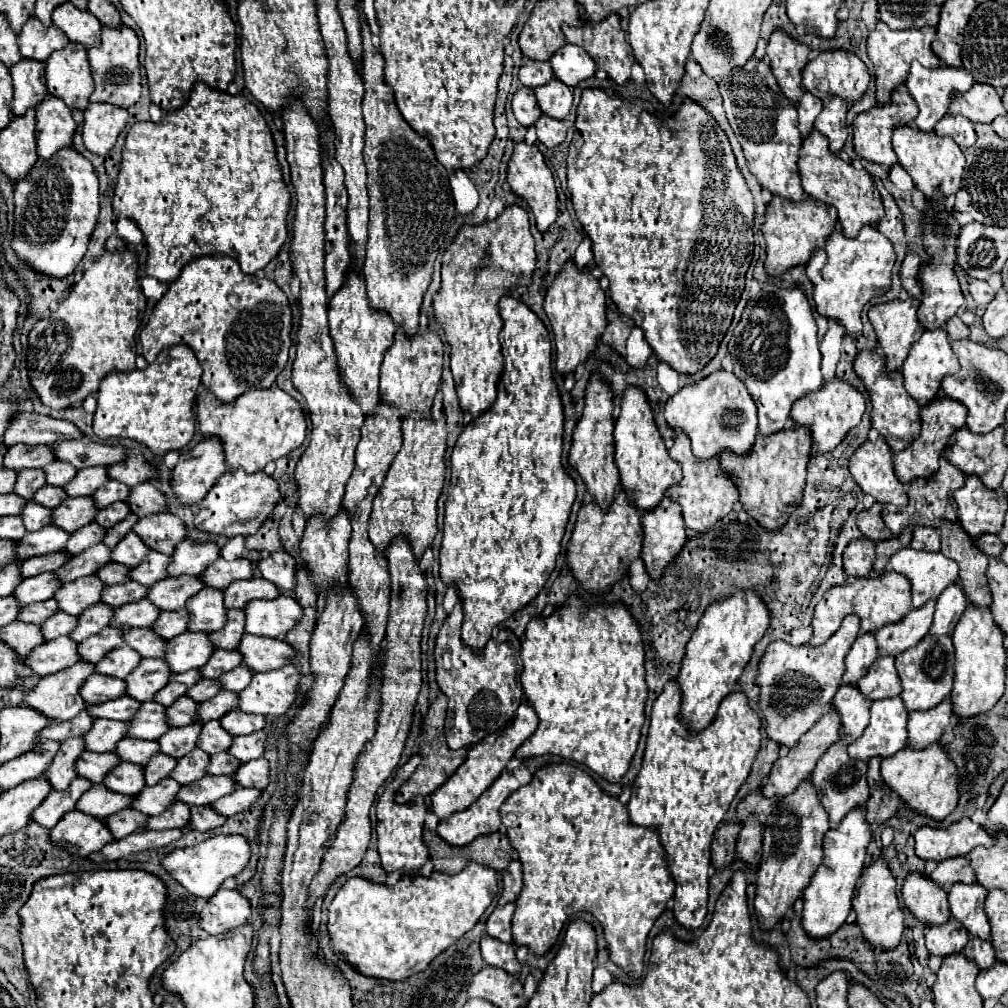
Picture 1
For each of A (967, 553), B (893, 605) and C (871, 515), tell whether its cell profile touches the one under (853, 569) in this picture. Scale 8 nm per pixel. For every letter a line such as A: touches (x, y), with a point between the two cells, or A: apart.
A: apart
B: touches (859, 576)
C: touches (868, 538)

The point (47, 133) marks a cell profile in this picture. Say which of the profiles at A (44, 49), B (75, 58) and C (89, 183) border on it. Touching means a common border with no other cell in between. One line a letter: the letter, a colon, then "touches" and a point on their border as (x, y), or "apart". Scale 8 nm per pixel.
A: apart
B: touches (60, 99)
C: touches (54, 153)

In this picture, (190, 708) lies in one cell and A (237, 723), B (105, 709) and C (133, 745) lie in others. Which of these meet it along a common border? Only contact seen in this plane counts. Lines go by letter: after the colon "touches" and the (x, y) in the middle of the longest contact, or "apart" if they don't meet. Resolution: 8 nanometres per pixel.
A: apart
B: apart
C: apart

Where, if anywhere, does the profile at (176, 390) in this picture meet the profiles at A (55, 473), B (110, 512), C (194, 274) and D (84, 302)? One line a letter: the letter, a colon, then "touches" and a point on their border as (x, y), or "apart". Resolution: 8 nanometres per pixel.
A: apart
B: apart
C: touches (191, 349)
D: touches (110, 373)

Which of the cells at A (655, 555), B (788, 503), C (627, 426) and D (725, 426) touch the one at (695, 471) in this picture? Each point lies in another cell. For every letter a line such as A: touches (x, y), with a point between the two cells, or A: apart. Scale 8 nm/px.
A: touches (679, 507)
B: touches (729, 477)
C: touches (680, 469)
D: touches (692, 449)

